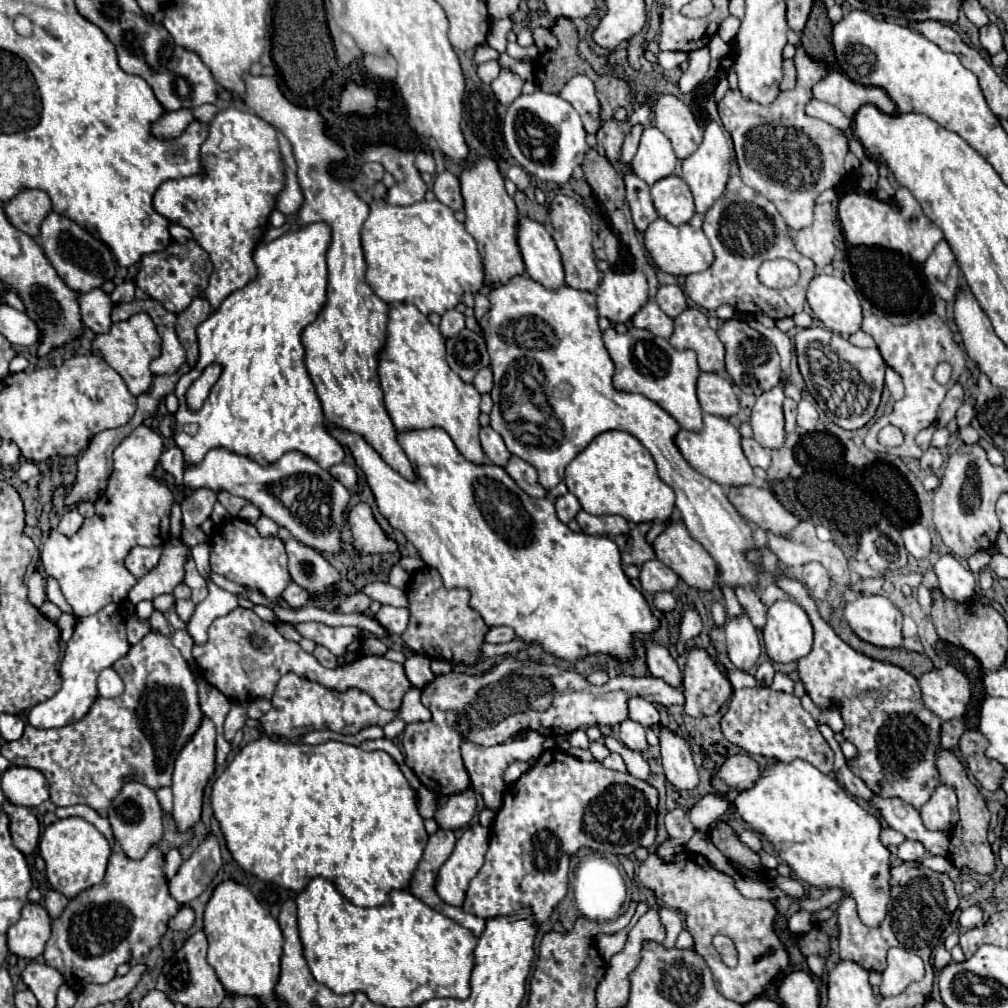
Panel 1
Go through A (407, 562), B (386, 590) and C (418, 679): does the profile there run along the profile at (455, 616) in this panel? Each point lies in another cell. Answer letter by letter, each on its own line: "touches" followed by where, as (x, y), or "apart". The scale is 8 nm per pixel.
A: touches (418, 570)
B: touches (407, 598)
C: touches (423, 654)

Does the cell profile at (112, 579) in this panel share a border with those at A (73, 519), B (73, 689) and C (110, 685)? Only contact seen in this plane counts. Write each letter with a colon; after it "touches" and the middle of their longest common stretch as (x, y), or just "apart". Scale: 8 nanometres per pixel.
A: touches (74, 534)
B: touches (100, 608)
C: apart

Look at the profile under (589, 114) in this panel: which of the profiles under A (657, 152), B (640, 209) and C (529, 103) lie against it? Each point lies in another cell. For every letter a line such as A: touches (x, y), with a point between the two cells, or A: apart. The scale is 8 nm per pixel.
A: apart
B: apart
C: touches (575, 110)

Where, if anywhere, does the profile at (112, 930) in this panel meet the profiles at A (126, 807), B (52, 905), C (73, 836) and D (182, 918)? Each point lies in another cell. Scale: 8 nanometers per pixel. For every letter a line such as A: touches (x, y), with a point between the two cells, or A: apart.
A: touches (137, 858)
B: touches (62, 910)
C: touches (96, 882)
D: touches (171, 917)

